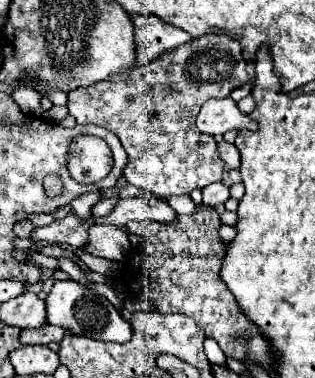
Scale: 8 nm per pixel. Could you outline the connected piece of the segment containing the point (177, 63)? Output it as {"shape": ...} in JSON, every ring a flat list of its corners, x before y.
{"shape":[[204,35,200,39,192,39,190,55,188,43,184,43,176,51,162,55,150,65,136,67,130,73,114,75,106,81,98,81,68,93,68,111,78,123,94,123,118,135,128,153,128,163,124,167,124,177,128,183,158,197,188,195,194,189,204,189,206,185,220,181,224,173,224,163,220,163,214,137,202,135,196,127,196,115,200,107,208,99,228,97,232,89,244,85,246,81,248,73,240,45,228,35]]}

